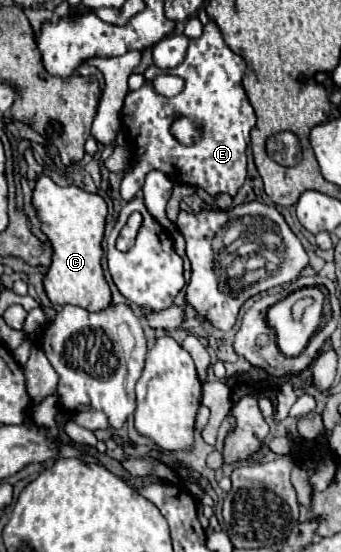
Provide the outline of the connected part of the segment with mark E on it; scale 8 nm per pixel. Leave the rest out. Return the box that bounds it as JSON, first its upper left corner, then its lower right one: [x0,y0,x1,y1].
[120,22,256,200]

